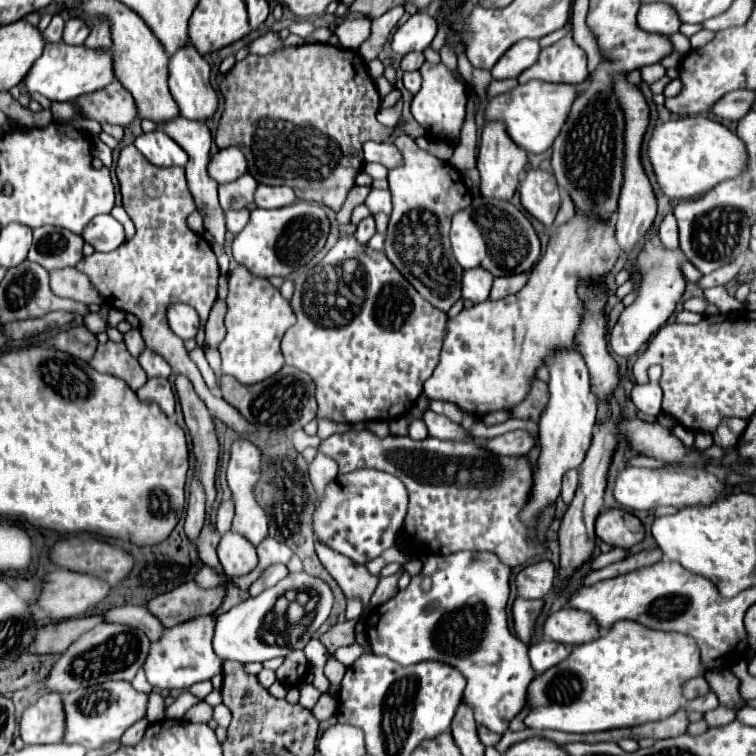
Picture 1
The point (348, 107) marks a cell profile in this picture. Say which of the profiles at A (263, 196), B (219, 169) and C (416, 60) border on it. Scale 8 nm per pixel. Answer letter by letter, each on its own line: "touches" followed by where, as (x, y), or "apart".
A: touches (280, 185)
B: touches (242, 153)
C: apart

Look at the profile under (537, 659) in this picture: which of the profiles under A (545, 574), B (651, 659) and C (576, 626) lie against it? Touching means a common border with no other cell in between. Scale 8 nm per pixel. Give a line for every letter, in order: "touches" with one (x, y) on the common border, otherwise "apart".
A: apart
B: touches (557, 663)
C: touches (558, 642)

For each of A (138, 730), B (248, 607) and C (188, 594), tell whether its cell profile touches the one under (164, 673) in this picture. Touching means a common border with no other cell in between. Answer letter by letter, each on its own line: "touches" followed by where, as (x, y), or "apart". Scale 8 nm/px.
A: apart
B: touches (211, 643)
C: touches (189, 620)

